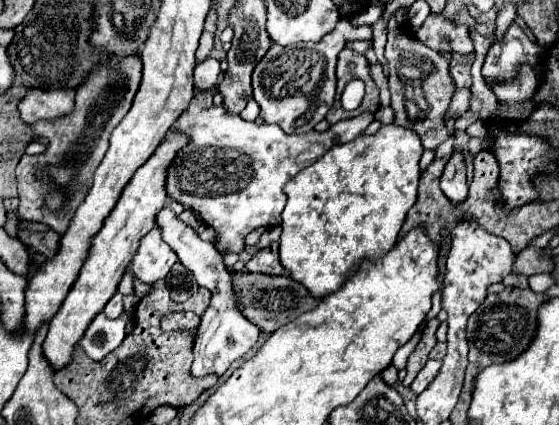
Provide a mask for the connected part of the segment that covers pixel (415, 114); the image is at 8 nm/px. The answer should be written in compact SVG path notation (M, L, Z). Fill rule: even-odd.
M399 29L387 33L385 59L389 63L391 73L389 89L391 89L391 109L395 111L393 123L413 129L419 135L421 145L425 149L437 149L451 135L443 123L443 115L455 91L449 61Z

